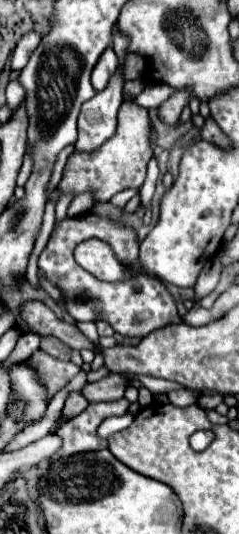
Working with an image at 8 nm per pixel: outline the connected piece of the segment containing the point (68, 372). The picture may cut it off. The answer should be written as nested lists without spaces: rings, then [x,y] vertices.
[[[33,351],[23,363],[31,365],[37,371],[41,385],[47,389],[47,401],[51,401],[53,395],[79,373],[79,367],[75,363],[61,361],[45,351]]]

